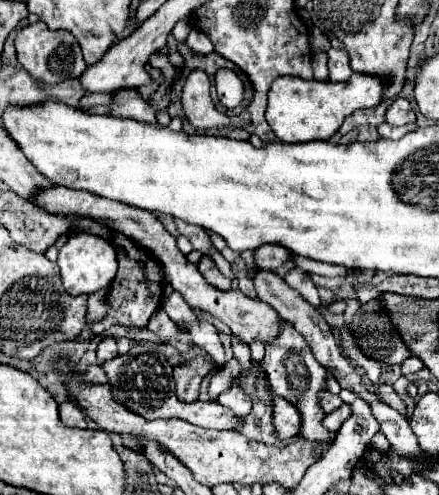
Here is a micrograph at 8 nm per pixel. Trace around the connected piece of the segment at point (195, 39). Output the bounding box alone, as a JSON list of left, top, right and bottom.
[186,28,214,54]

